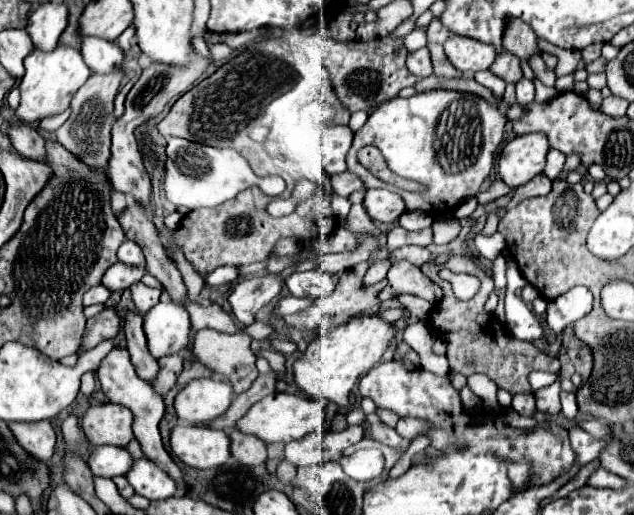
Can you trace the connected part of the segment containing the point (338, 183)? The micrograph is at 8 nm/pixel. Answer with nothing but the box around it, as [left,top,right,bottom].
[331,171,367,197]

